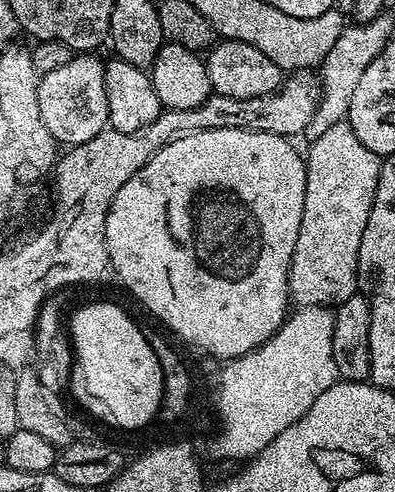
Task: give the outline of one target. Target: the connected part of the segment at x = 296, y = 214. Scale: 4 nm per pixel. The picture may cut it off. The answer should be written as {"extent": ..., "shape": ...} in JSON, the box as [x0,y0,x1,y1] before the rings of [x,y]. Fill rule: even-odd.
{"extent":[105,128,307,360],"shape":[[[217,128],[205,132],[193,132],[165,144],[113,196],[111,211],[105,220],[105,240],[107,241],[107,260],[110,269],[115,270],[123,286],[155,318],[160,318],[175,334],[180,334],[187,342],[200,346],[207,354],[215,358],[230,360],[249,353],[262,342],[268,342],[279,331],[288,317],[287,302],[289,291],[287,281],[291,271],[291,257],[297,244],[297,232],[301,232],[301,212],[305,208],[305,188],[307,187],[307,164],[302,153],[299,154],[290,146],[288,139],[281,134],[266,134],[256,130],[238,130],[237,128]]]}

